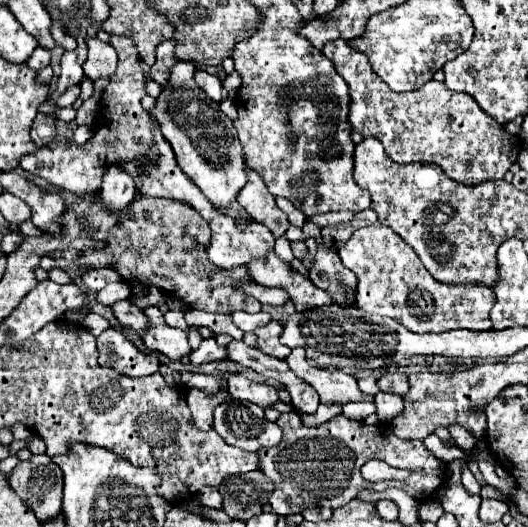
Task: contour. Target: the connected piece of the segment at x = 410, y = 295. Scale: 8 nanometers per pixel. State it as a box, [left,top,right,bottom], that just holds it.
[339,222,495,332]

